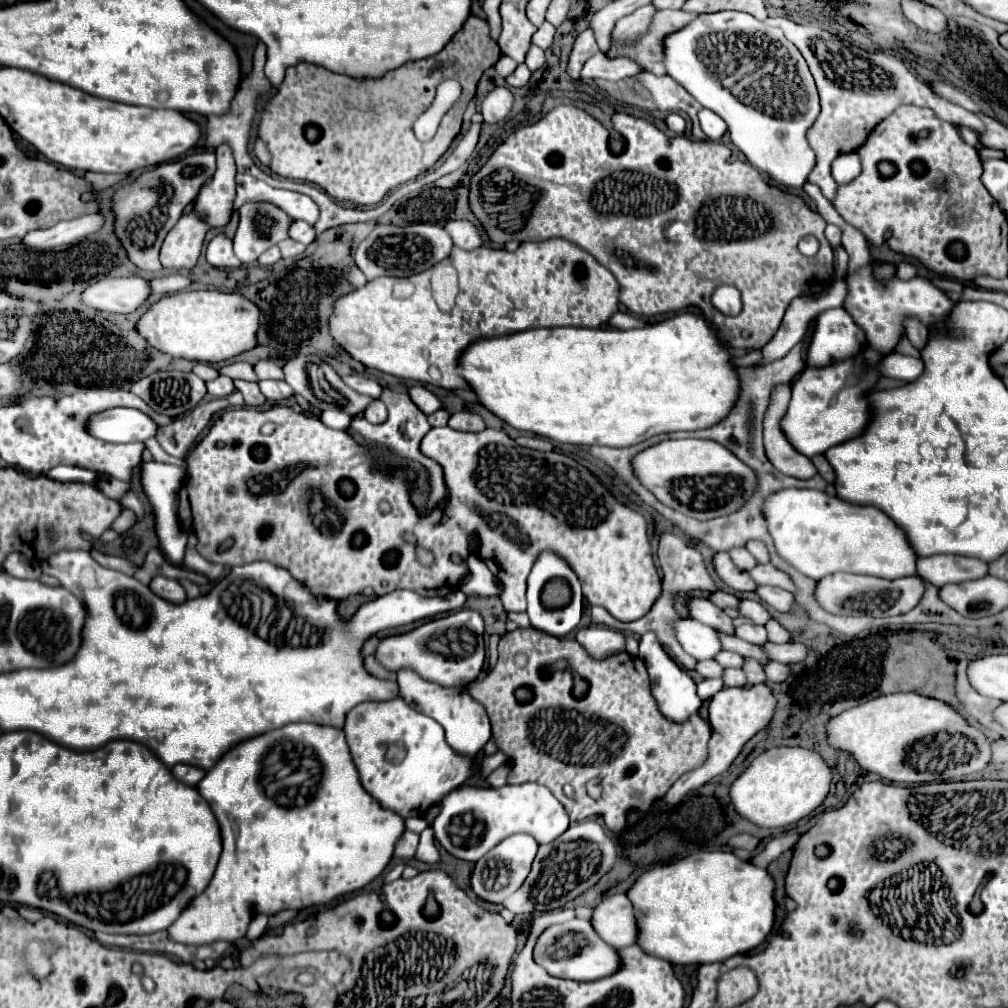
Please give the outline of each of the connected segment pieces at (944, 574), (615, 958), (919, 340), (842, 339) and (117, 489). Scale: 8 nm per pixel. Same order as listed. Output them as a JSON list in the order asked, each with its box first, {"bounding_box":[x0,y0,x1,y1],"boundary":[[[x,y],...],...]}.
[{"bounding_box":[917,555,987,587],"boundary":[[[931,555],[917,559],[917,575],[943,587],[947,583],[963,583],[987,575],[987,563],[977,557],[963,555]]]},{"bounding_box":[535,919,621,981],"boundary":[[[571,919],[561,925],[551,925],[535,945],[535,961],[553,977],[575,981],[597,981],[615,975],[621,969],[619,951],[613,945],[607,945],[587,919]]]},{"bounding_box":[903,317,929,349],"boundary":[[[907,317],[907,319],[903,321],[903,327],[905,327],[905,333],[907,333],[909,341],[911,341],[917,349],[923,349],[925,341],[927,341],[929,329],[927,329],[919,319],[911,319],[911,317]]]},{"bounding_box":[807,309,867,367],"boundary":[[[829,309],[817,317],[815,333],[807,351],[807,365],[824,367],[829,363],[853,357],[867,345],[865,333],[857,329],[845,309]]]},{"bounding_box":[95,473,131,501],"boundary":[[[99,473],[97,479],[95,479],[95,487],[99,491],[105,493],[105,497],[111,497],[115,501],[123,499],[129,491],[131,491],[131,483],[129,481],[119,481],[107,473]]]}]

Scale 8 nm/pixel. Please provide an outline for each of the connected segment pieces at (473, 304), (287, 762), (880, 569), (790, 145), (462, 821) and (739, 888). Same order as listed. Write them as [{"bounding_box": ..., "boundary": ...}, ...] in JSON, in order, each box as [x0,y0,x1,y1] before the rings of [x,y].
[{"bounding_box":[329,237,619,389],"boundary":[[[553,237],[537,243],[525,241],[515,253],[489,247],[473,251],[453,247],[453,253],[445,263],[453,263],[459,271],[459,295],[451,311],[441,311],[433,301],[429,271],[407,279],[379,277],[335,301],[335,313],[329,319],[333,339],[365,367],[443,389],[471,389],[459,373],[459,355],[477,339],[503,337],[537,327],[601,327],[619,311],[619,283],[613,273],[599,265],[591,253],[567,239]]]},{"bounding_box":[167,723,405,945],"boundary":[[[289,723],[281,729],[263,733],[259,737],[247,739],[239,745],[235,745],[229,753],[225,753],[219,763],[207,771],[205,779],[197,785],[199,793],[203,795],[203,799],[211,805],[219,825],[221,825],[221,835],[223,835],[223,853],[217,865],[217,871],[209,883],[209,887],[191,901],[191,905],[187,905],[187,909],[183,909],[183,913],[179,915],[179,919],[167,929],[169,937],[175,943],[183,943],[183,945],[207,945],[207,943],[215,943],[215,941],[237,941],[241,937],[245,937],[247,927],[251,923],[251,919],[259,913],[263,915],[275,915],[279,911],[285,909],[307,909],[307,907],[317,907],[317,905],[329,905],[333,903],[337,897],[343,897],[347,893],[359,891],[365,885],[369,885],[375,877],[379,877],[383,873],[383,869],[387,867],[387,863],[393,857],[395,851],[395,841],[399,841],[399,837],[403,837],[405,833],[405,819],[391,811],[391,809],[383,809],[361,785],[359,781],[359,773],[357,767],[351,759],[349,747],[345,743],[345,733],[343,729],[335,729],[335,727],[327,727],[327,725],[315,725],[315,723]]]},{"bounding_box":[763,489,915,581],"boundary":[[[783,489],[773,493],[763,503],[763,513],[767,519],[769,533],[775,541],[777,553],[785,557],[793,567],[797,567],[807,577],[819,581],[819,577],[843,571],[843,573],[871,573],[875,577],[909,577],[915,575],[915,559],[905,531],[887,519],[887,515],[871,505],[855,505],[839,499],[837,495],[827,495],[817,489]]]},{"bounding_box":[665,11,819,189],"boundary":[[[719,11],[699,15],[681,31],[665,39],[665,67],[703,107],[715,111],[725,123],[731,141],[743,151],[747,161],[771,177],[775,185],[801,189],[815,165],[815,153],[807,143],[807,129],[819,115],[819,95],[799,49],[787,41],[781,29],[767,27],[759,19],[741,11]]]},{"bounding_box":[427,783,569,861],"boundary":[[[539,783],[503,785],[499,789],[457,787],[441,799],[441,811],[433,819],[437,811],[439,805],[431,807],[427,813],[427,821],[433,821],[431,827],[435,831],[435,839],[447,853],[465,861],[479,861],[489,849],[515,833],[529,833],[537,839],[537,843],[551,843],[569,827],[569,817],[563,805]]]},{"bounding_box":[629,851,777,965],"boundary":[[[699,851],[699,853],[693,853],[693,855],[687,855],[675,863],[669,863],[669,865],[661,865],[661,867],[653,867],[653,869],[647,869],[637,881],[635,885],[629,889],[629,899],[633,901],[635,909],[637,909],[637,925],[639,925],[639,941],[637,945],[647,951],[649,955],[655,955],[655,957],[661,957],[661,959],[667,959],[669,963],[677,963],[677,965],[689,965],[689,963],[717,963],[717,961],[725,961],[733,955],[739,955],[739,953],[747,953],[747,951],[753,951],[755,947],[763,945],[765,939],[769,937],[771,929],[773,929],[773,923],[775,923],[775,909],[777,909],[777,901],[775,901],[775,879],[769,875],[767,869],[763,867],[757,867],[753,865],[751,861],[745,861],[745,859],[739,859],[735,853],[731,851]]]}]

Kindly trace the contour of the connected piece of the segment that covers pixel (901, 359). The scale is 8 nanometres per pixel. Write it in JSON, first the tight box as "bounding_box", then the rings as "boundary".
{"bounding_box":[879,351,925,381],"boundary":[[[895,351],[891,355],[887,355],[879,365],[879,371],[885,377],[895,377],[895,379],[903,379],[903,381],[915,381],[923,373],[923,369],[925,369],[925,365],[921,359],[907,357],[907,355],[901,355]]]}

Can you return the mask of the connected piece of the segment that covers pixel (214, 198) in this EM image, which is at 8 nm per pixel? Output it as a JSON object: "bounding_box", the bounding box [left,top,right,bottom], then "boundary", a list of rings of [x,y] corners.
{"bounding_box":[195,143,235,227],"boundary":[[[227,143],[215,149],[217,171],[213,179],[201,187],[195,209],[211,223],[211,227],[223,227],[231,219],[231,205],[235,199],[235,161]]]}

